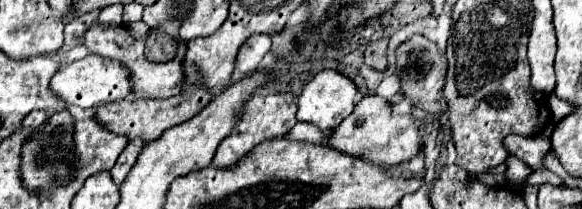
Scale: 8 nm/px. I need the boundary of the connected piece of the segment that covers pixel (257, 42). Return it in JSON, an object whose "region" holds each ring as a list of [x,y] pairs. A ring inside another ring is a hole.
{"region":[[[252,36],[238,52],[236,74],[246,74],[258,68],[260,60],[270,52],[270,36]]]}

